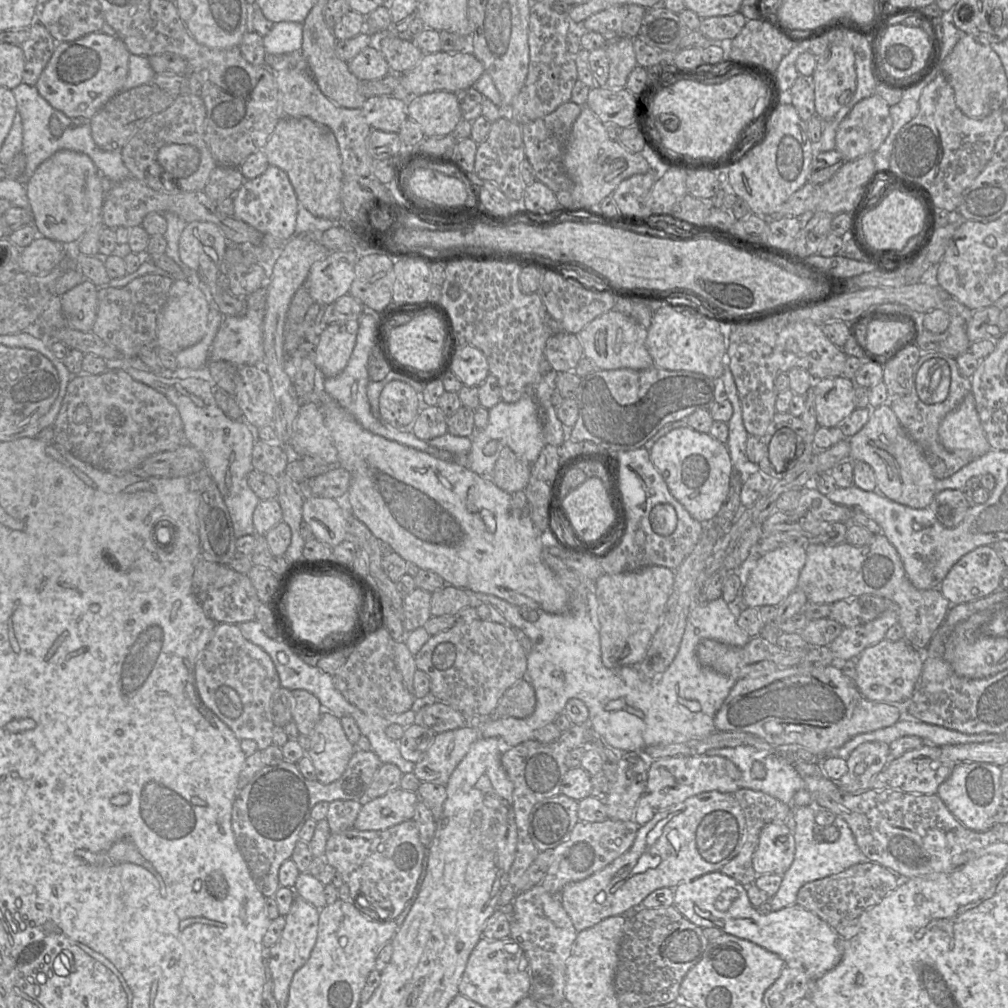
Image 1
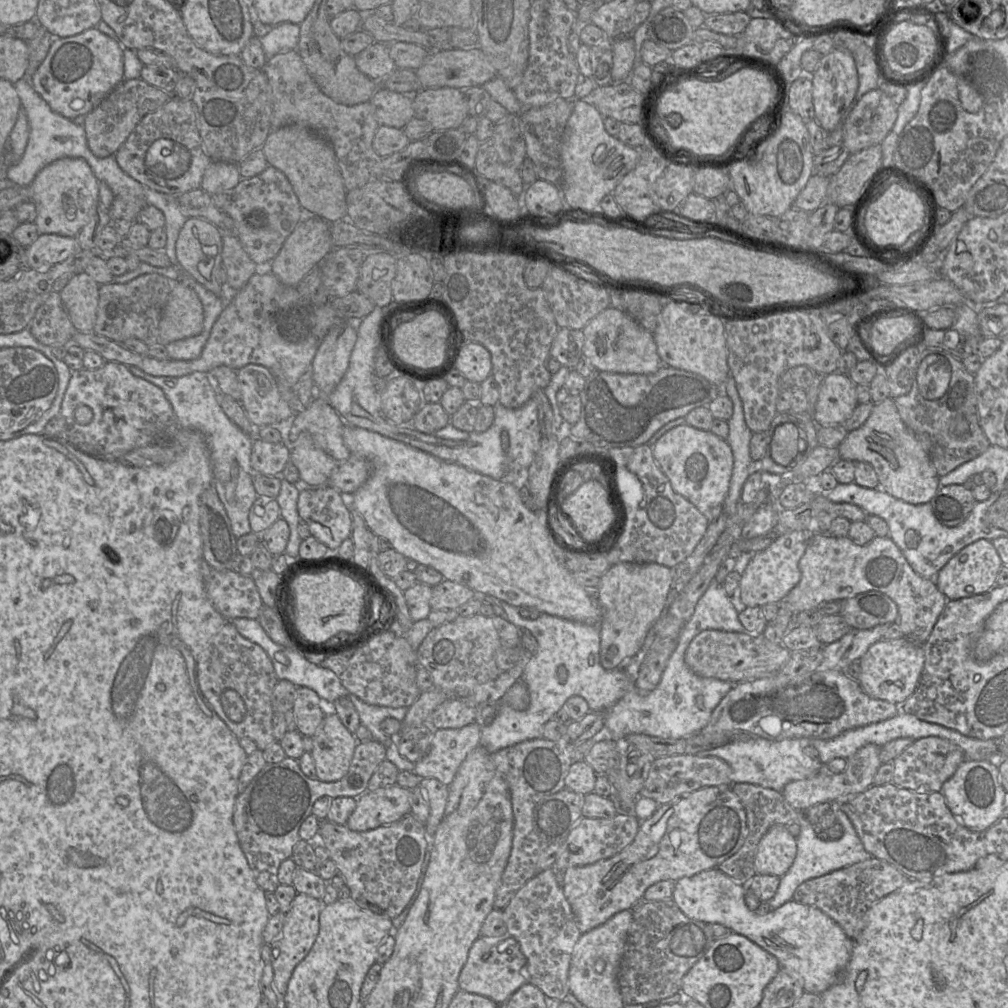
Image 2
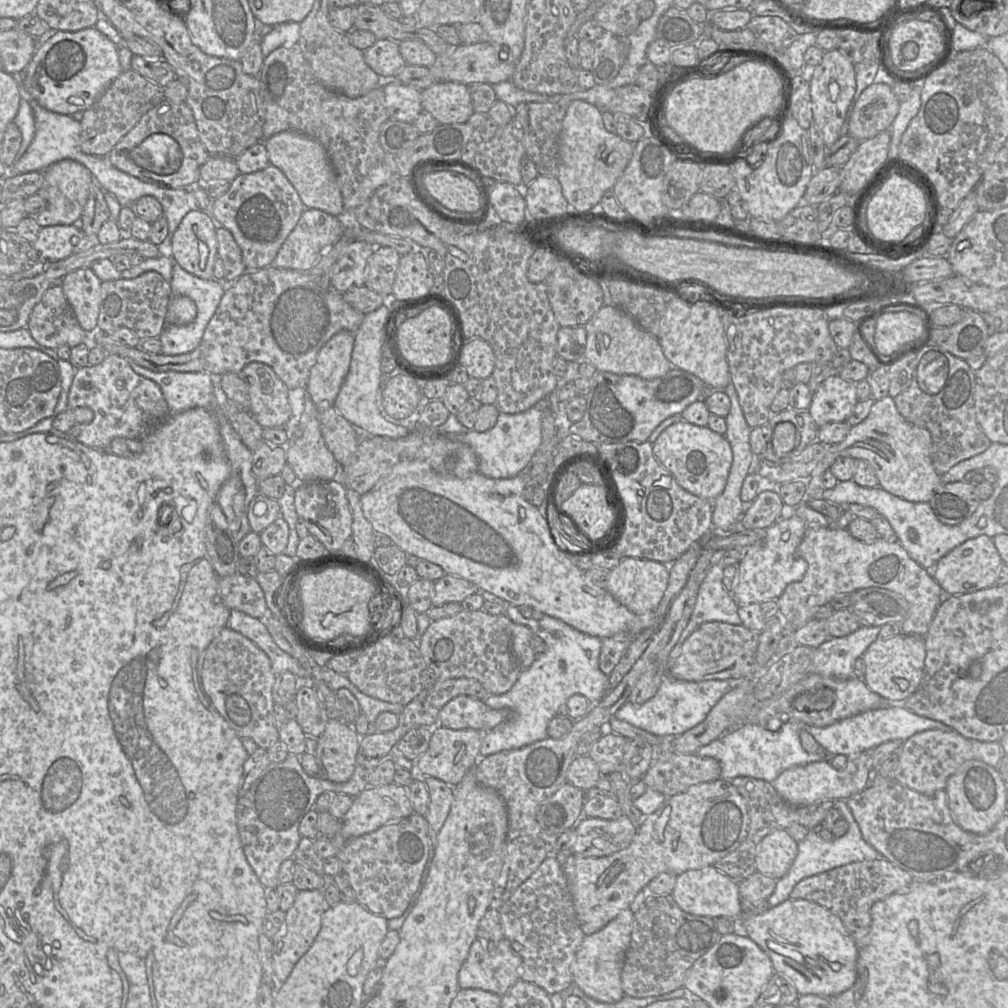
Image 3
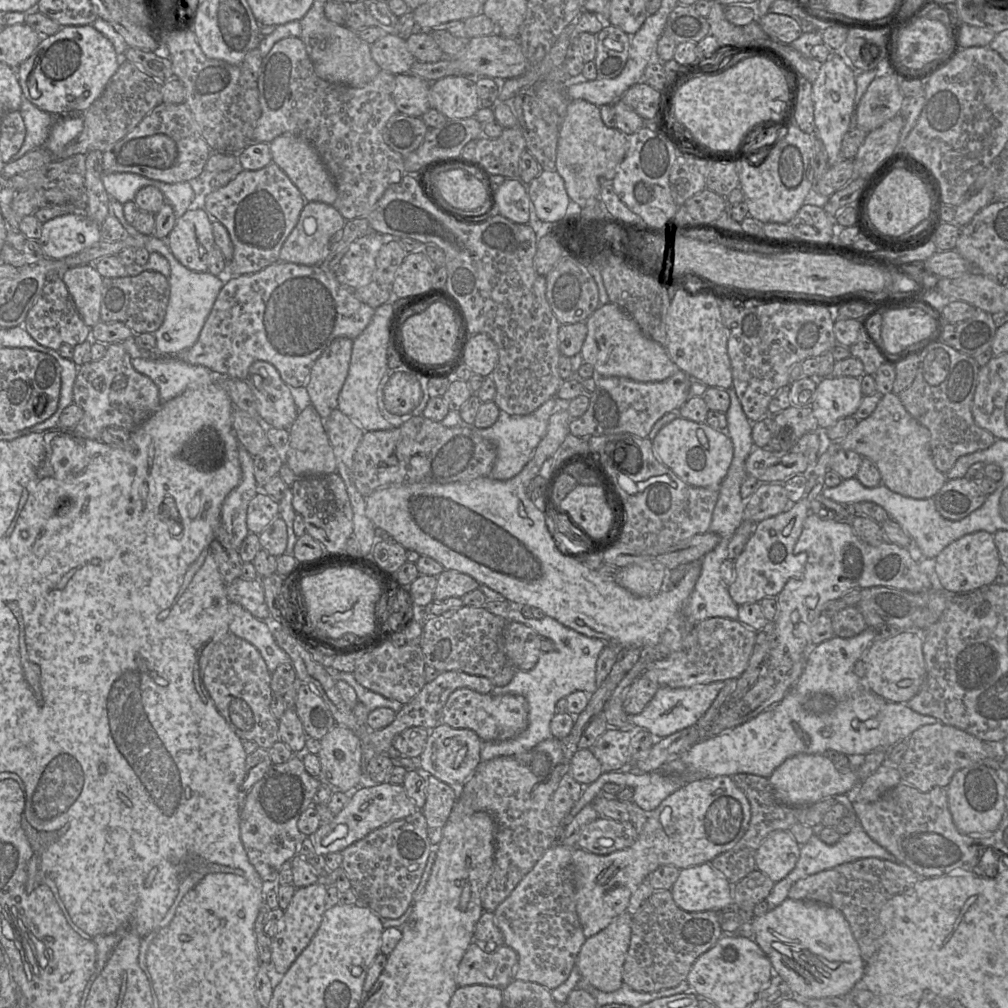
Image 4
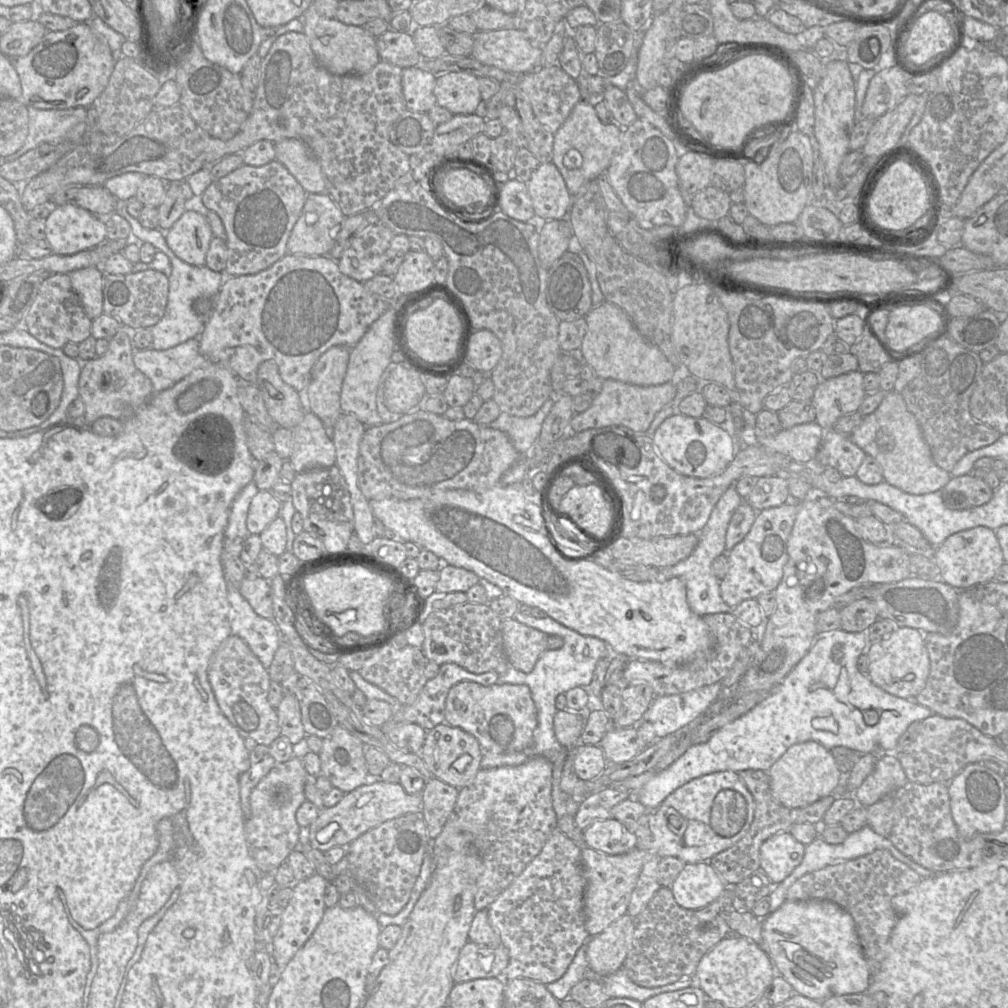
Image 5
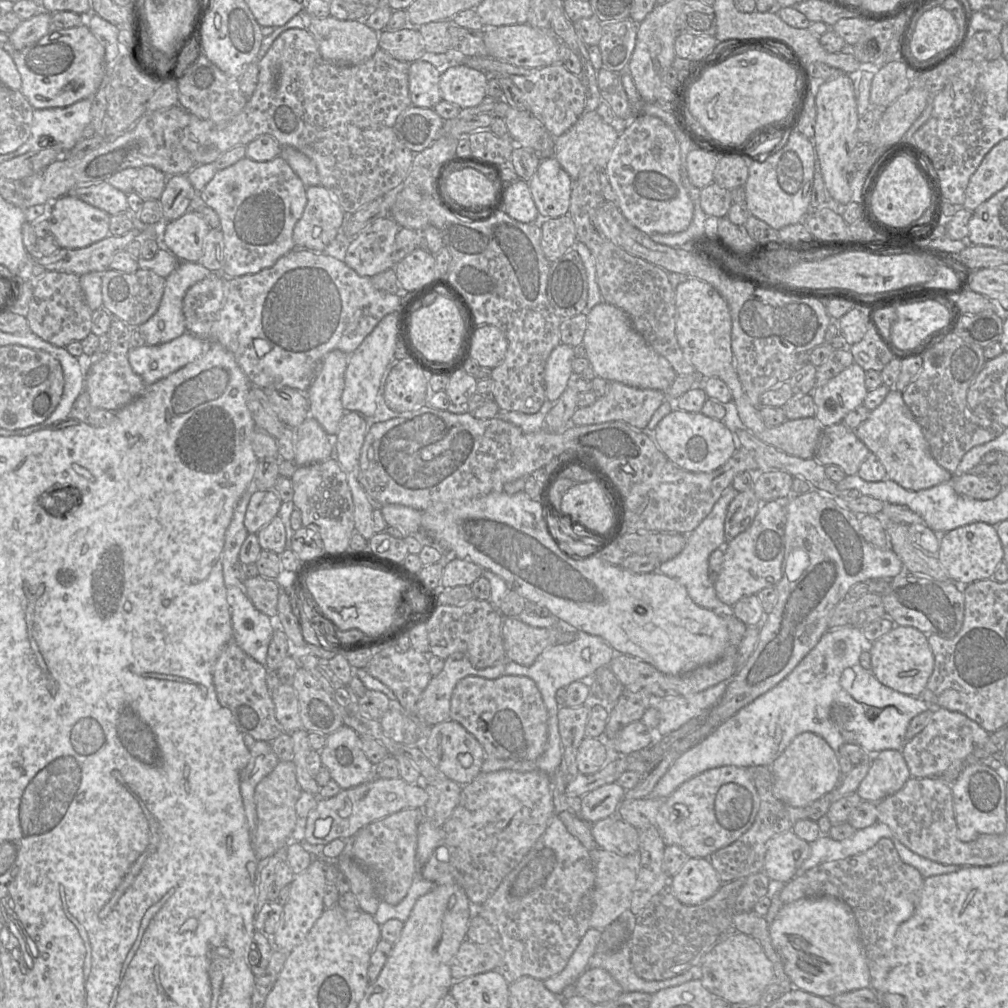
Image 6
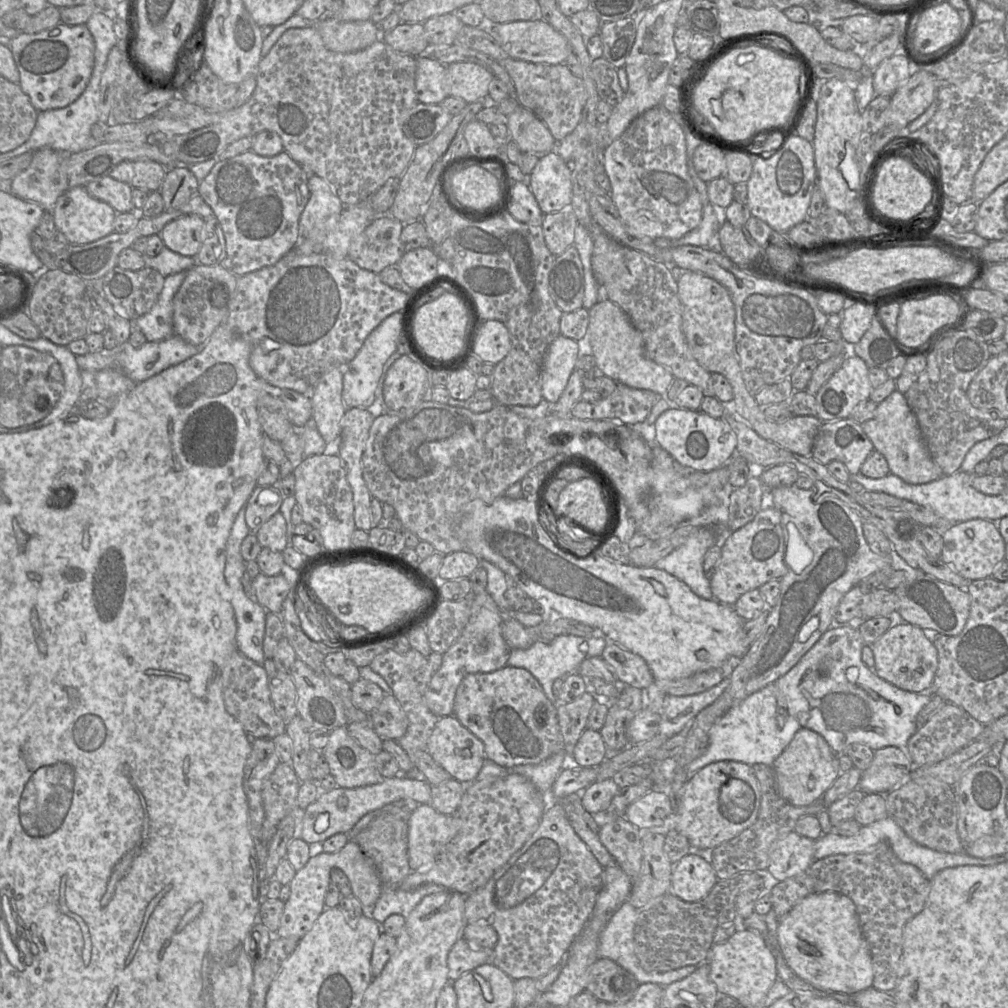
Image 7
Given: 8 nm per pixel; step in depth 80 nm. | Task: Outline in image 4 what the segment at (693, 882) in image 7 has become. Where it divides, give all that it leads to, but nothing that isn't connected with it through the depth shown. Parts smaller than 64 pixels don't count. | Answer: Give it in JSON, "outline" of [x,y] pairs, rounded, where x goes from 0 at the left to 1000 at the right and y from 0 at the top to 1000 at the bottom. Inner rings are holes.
{"outline":[[[704,856],[676,862],[666,886],[681,905],[716,905],[728,900],[726,877]]]}

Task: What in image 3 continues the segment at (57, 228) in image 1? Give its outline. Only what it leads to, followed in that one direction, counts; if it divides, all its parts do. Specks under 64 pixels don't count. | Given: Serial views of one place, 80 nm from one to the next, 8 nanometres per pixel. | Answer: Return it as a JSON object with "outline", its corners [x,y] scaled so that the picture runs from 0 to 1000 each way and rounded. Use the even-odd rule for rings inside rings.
{"outline":[[[69,158],[56,161],[45,170],[40,171],[44,171],[44,182],[38,190],[46,197],[48,205],[37,214],[37,221],[40,225],[53,223],[74,223],[78,225],[89,191],[90,171],[82,163]]]}

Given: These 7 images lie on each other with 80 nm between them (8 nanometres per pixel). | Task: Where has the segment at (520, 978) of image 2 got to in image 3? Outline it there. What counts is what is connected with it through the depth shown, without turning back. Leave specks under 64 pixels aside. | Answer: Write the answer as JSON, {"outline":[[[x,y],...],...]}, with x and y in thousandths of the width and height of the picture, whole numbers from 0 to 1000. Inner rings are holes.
{"outline":[[[501,930],[495,935],[472,932],[467,937],[465,946],[456,960],[455,979],[475,980],[498,988],[516,971],[518,955],[518,949]]]}

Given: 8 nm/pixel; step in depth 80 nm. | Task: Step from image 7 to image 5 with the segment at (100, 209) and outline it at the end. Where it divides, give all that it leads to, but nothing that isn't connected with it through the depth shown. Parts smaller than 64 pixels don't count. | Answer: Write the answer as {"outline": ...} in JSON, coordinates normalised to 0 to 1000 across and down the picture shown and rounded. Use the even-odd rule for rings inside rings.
{"outline":[[[65,202],[56,205],[45,219],[45,238],[52,252],[71,253],[102,241],[105,223],[87,208]]]}

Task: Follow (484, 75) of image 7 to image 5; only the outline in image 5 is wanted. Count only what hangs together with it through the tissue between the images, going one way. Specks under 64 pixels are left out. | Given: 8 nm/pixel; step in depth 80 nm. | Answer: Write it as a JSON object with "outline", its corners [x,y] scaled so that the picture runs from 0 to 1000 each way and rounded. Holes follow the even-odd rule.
{"outline":[[[463,71],[434,74],[431,86],[434,104],[453,113],[470,113],[478,100],[475,76]]]}

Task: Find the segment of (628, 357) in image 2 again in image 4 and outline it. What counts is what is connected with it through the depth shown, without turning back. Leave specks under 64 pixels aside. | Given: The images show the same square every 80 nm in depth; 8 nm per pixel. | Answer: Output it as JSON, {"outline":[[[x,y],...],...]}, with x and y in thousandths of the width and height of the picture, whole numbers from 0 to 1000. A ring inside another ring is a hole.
{"outline":[[[606,300],[594,303],[580,319],[583,328],[576,351],[579,360],[588,363],[592,374],[616,374],[639,380],[656,379],[665,375],[673,368],[660,344],[640,332],[631,318],[613,303]]]}

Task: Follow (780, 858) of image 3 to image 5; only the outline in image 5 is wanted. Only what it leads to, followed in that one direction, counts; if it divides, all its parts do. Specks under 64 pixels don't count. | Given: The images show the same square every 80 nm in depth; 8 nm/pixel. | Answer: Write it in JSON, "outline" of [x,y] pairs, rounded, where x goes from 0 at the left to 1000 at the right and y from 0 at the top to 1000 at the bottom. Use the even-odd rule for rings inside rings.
{"outline":[[[783,824],[765,829],[754,840],[754,863],[767,878],[775,876],[796,855],[799,840]]]}

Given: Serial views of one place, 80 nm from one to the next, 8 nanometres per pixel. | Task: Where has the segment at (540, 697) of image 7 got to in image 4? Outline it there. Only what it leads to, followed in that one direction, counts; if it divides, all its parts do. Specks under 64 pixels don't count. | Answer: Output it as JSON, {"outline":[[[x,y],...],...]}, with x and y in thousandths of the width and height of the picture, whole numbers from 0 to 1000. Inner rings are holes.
{"outline":[[[464,683],[448,687],[438,705],[438,715],[450,723],[470,725],[478,736],[498,736],[511,732],[524,720],[524,697],[516,689],[476,688]]]}

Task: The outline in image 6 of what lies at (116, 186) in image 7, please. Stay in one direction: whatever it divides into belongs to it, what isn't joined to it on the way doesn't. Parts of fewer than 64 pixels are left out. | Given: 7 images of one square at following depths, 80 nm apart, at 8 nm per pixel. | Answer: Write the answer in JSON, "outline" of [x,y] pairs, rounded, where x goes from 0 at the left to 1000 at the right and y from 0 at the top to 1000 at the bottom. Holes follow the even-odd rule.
{"outline":[[[102,180],[92,184],[76,185],[67,190],[95,206],[98,206],[108,213],[122,211],[128,206],[126,192]]]}

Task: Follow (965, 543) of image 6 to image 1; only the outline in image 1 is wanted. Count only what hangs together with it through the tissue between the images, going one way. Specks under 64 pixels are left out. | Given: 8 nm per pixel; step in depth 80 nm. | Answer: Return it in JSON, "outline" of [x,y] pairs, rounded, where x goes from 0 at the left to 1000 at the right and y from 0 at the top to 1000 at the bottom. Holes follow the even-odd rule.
{"outline":[[[971,542],[944,562],[931,584],[943,600],[972,594],[993,583],[997,563],[984,542]]]}

